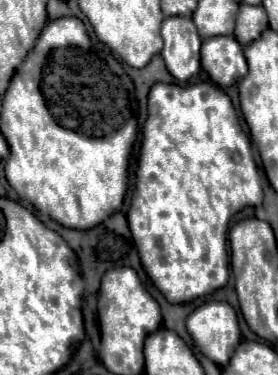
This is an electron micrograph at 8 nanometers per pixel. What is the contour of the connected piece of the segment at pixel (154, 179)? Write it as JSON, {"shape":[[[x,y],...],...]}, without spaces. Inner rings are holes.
{"shape":[[[208,81],[188,83],[186,87],[156,83],[148,95],[148,119],[142,131],[136,193],[128,211],[128,225],[142,265],[160,293],[170,303],[186,303],[224,287],[230,275],[226,251],[228,221],[236,211],[260,203],[258,169],[230,97]]]}

